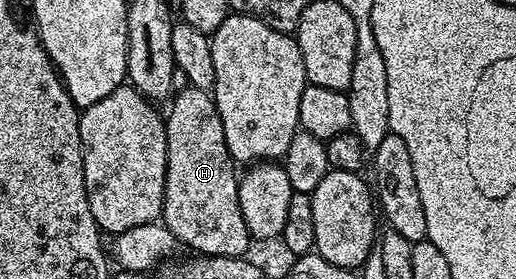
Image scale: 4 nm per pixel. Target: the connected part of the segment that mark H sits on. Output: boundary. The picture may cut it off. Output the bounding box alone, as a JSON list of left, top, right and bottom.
[161,85,251,258]

